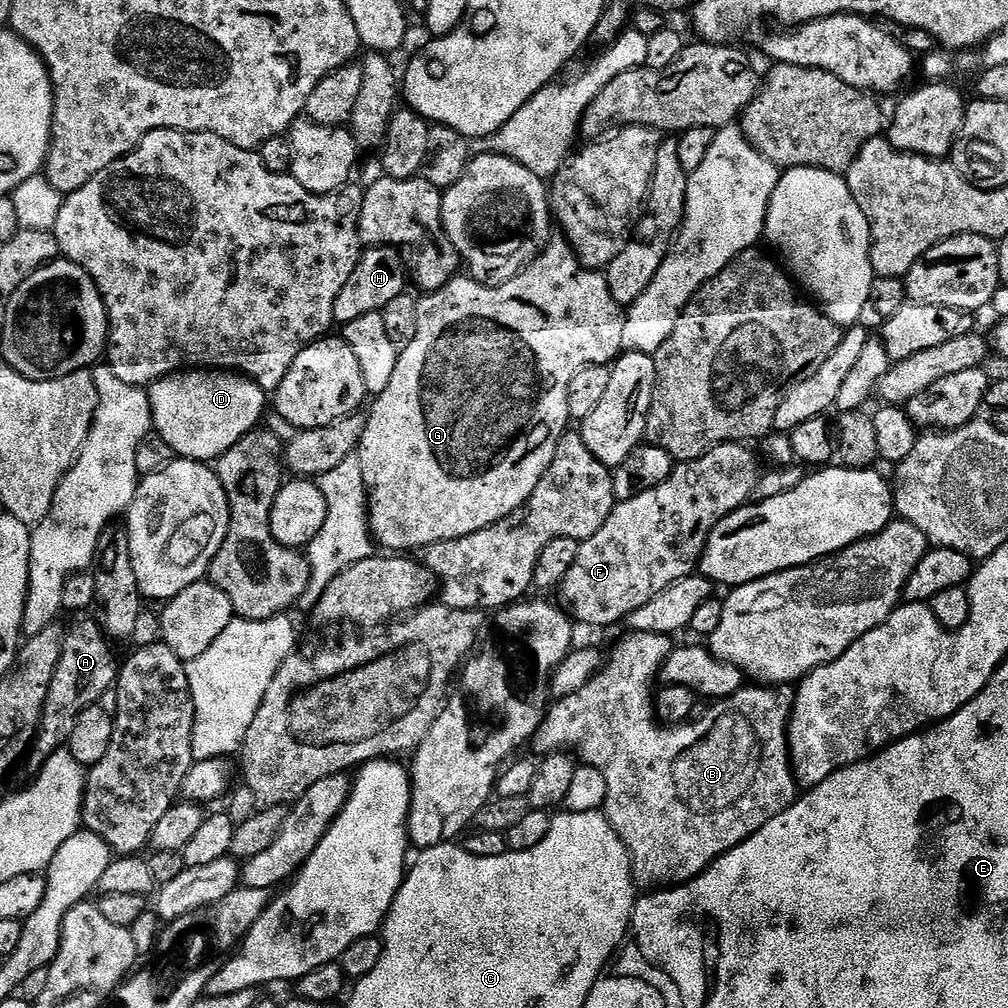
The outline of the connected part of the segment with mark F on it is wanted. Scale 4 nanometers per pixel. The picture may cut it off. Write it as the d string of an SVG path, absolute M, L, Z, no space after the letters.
M743 443L718 444L705 456L677 463L662 486L654 486L654 490L646 490L646 494L638 494L638 498L619 501L610 518L602 522L602 530L581 543L574 566L570 566L566 578L560 583L559 603L569 617L596 628L608 628L619 620L620 623L627 621L638 606L646 606L646 602L662 594L662 590L674 582L693 575L699 569L714 526L753 499L762 468L756 465L756 456L748 448L751 447Z

